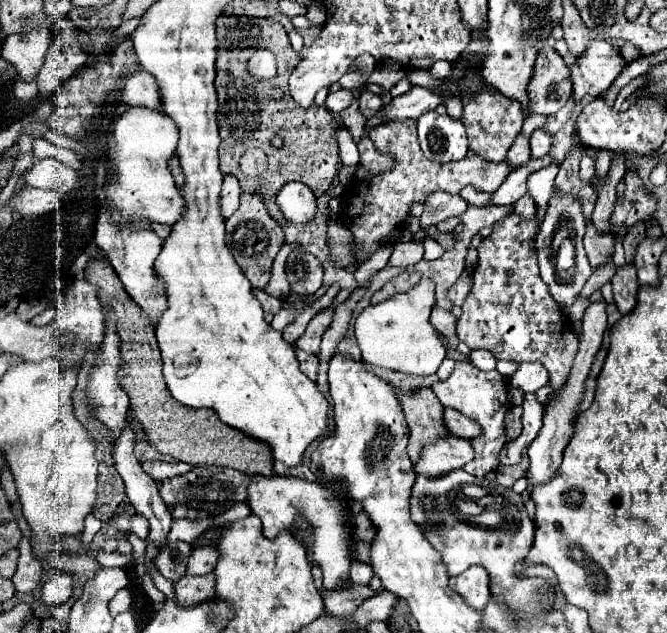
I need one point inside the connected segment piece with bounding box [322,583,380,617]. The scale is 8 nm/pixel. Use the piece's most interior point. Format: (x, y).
(342, 603)

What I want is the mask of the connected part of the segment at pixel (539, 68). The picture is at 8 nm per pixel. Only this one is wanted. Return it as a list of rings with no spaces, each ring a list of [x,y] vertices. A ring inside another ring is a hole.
[[[542,51],[536,59],[534,75],[528,85],[530,113],[554,115],[560,111],[572,95],[570,71],[564,59],[554,51]]]

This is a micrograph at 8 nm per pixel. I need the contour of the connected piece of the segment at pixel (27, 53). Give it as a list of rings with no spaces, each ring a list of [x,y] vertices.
[[[46,27],[30,29],[26,33],[14,33],[6,37],[2,47],[2,57],[16,67],[20,77],[30,81],[42,69],[50,43],[52,35],[50,29]]]

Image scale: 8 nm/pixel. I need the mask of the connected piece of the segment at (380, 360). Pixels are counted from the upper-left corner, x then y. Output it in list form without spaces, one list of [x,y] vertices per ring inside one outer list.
[[[420,279],[418,285],[406,293],[398,293],[378,305],[368,305],[356,319],[354,331],[362,349],[362,359],[392,371],[410,375],[434,375],[446,357],[446,345],[430,323],[430,311],[436,303],[434,281]]]

